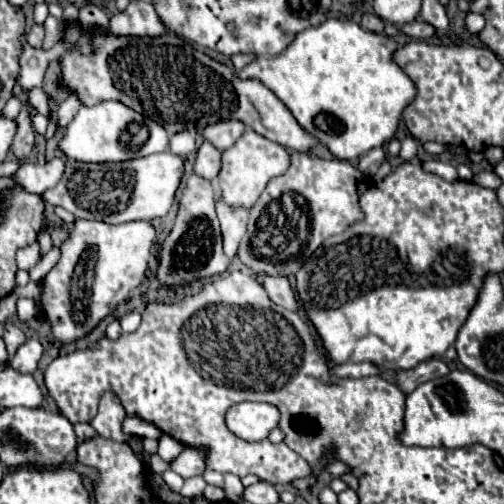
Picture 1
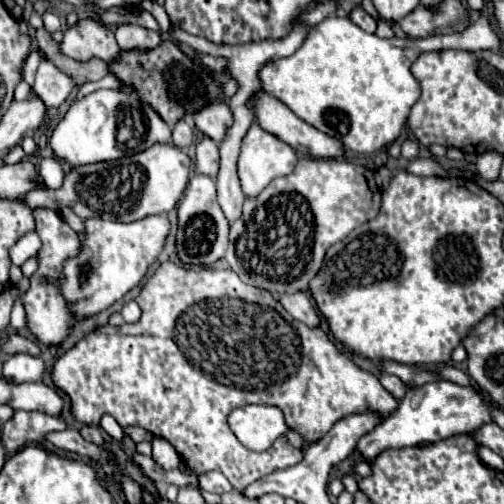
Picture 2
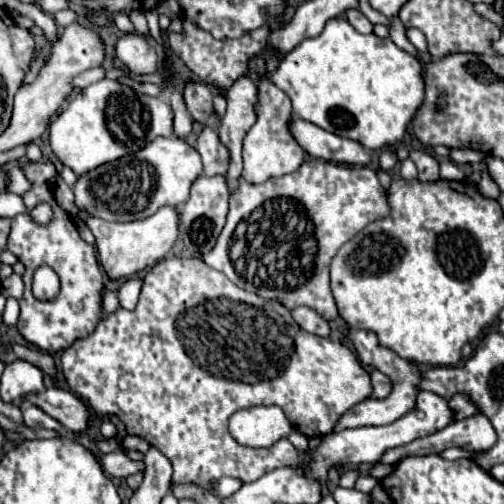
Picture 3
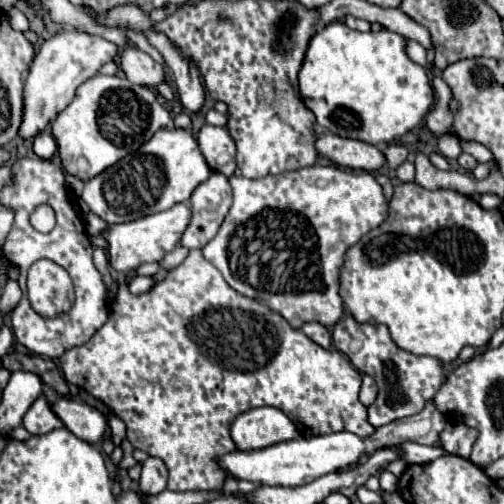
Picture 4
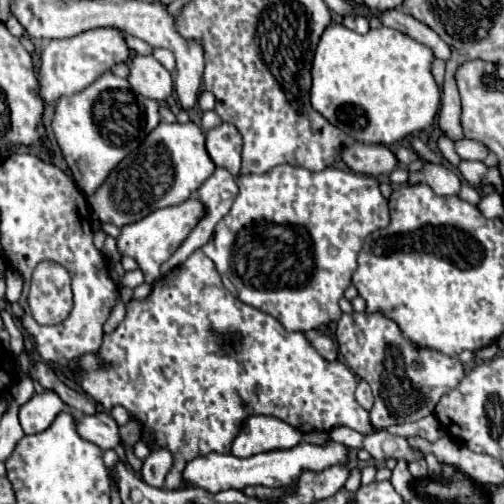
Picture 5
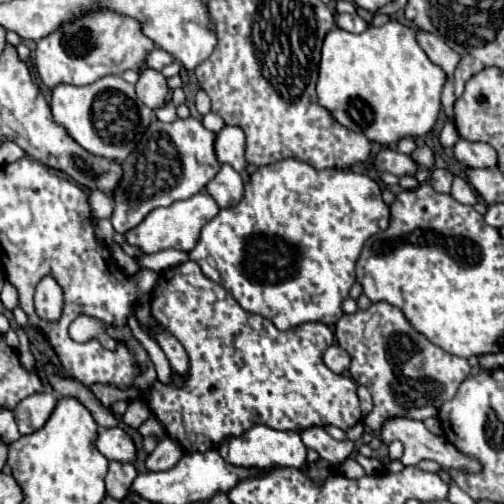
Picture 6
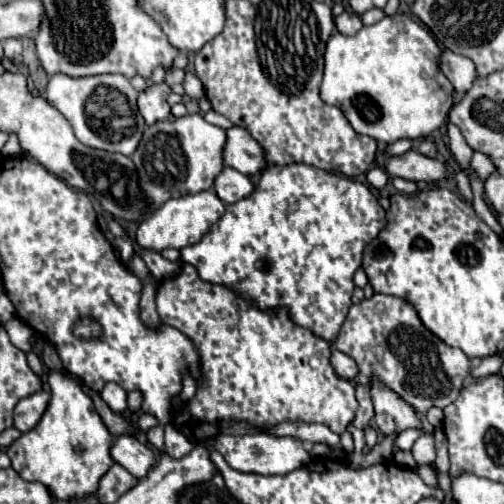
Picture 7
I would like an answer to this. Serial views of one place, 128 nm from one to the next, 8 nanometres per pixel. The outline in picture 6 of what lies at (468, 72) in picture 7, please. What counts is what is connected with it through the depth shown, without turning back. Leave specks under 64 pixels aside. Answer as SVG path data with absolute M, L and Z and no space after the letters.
M418 30L418 42L420 42L422 50L428 54L428 58L434 64L438 64L446 72L446 76L452 80L454 78L454 70L460 64L460 56L448 44L444 44L438 36L434 36L430 32Z

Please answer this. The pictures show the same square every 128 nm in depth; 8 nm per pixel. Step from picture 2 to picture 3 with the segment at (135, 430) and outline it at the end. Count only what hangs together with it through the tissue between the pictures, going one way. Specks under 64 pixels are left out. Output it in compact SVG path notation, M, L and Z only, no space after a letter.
M126 436L124 438L120 450L123 452L128 452L129 450L138 450L138 452L142 452L142 454L146 454L148 452L148 444L142 440L142 438L138 438L138 436Z

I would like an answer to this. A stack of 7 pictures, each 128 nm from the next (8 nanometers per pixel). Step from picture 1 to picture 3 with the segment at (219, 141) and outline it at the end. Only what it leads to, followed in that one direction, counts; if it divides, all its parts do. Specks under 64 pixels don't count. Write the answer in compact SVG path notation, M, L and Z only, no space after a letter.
M186 82L184 102L194 120L198 120L206 126L212 126L212 128L216 126L216 114L212 110L212 92L208 90L208 86L204 86L200 82Z

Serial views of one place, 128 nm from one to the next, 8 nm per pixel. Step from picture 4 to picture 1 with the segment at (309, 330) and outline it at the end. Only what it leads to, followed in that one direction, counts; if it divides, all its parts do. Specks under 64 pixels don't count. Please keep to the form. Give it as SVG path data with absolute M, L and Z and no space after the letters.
M258 274L258 278L260 278L262 286L266 288L272 302L276 302L278 306L282 306L286 310L292 310L292 312L300 310L296 290L288 282L288 278L274 278L274 276L266 276L266 274Z

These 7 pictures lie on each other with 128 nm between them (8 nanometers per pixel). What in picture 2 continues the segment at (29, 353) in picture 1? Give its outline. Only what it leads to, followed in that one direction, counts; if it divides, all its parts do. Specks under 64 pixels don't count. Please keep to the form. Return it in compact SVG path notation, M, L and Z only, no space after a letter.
M28 354L10 356L4 362L4 368L2 368L2 378L12 380L14 384L40 382L42 374L44 374L42 358L34 358L34 356L28 356Z

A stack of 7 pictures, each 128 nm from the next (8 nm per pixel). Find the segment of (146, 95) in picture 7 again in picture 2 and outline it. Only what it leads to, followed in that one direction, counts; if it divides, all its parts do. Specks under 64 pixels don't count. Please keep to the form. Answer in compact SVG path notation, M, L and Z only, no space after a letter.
M120 24L116 28L116 42L122 50L146 52L160 44L160 34L134 24Z

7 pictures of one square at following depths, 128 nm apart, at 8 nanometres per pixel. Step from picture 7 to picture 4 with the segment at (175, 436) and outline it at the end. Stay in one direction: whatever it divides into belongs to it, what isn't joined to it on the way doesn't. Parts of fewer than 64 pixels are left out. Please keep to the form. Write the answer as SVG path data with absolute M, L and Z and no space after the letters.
M148 458L142 464L142 476L140 476L140 492L144 494L158 494L166 490L168 470L160 458Z

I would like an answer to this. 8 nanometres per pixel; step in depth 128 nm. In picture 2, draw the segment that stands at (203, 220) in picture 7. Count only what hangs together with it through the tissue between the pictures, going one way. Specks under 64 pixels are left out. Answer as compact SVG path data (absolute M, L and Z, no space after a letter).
M164 214L148 216L130 224L108 222L100 218L88 218L84 224L86 234L82 242L82 252L64 264L60 282L60 292L70 302L70 310L76 320L106 310L130 288L138 286L150 264L162 252L164 240L170 232L170 222Z

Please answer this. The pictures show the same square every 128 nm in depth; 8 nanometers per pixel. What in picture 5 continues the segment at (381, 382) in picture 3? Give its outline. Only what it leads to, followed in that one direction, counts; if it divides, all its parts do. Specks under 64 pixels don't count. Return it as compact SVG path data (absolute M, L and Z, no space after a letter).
M360 380L358 388L356 388L356 400L358 400L358 404L364 410L370 410L372 408L372 392L370 392L370 386L364 380Z

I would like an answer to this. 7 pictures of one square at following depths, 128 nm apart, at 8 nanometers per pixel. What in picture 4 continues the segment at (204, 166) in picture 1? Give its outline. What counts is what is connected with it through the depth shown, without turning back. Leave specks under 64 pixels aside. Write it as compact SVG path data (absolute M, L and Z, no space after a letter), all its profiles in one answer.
M204 124L198 132L200 150L208 162L208 166L216 172L232 176L236 170L236 144L226 126L210 126Z

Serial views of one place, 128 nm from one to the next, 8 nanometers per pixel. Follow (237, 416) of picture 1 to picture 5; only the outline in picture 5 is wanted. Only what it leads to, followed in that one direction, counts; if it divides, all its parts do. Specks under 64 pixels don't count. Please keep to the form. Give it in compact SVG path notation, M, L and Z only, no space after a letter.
M250 416L232 444L232 456L248 458L260 452L290 450L302 442L302 432L272 416Z

